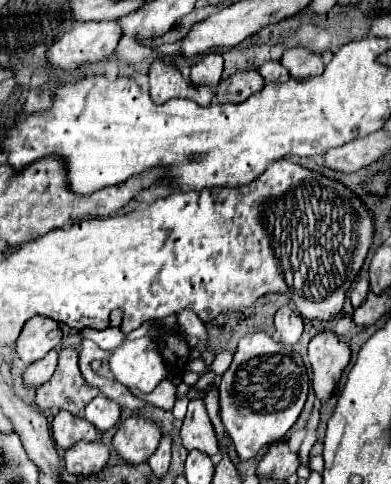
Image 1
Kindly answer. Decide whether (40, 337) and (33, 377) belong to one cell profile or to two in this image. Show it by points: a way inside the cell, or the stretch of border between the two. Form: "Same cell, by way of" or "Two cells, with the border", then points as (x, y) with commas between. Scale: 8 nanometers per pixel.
Two cells, with the border (27, 365), (41, 360), (50, 350), (58, 349)

